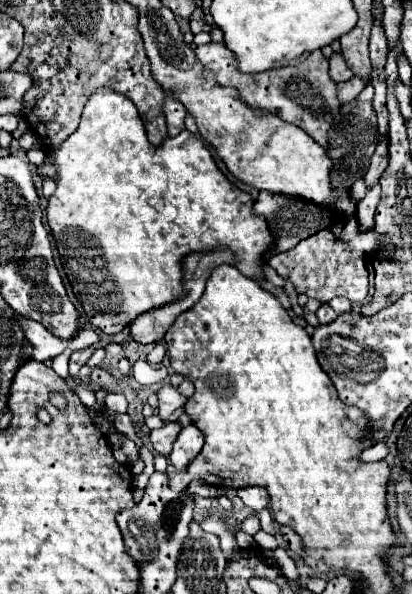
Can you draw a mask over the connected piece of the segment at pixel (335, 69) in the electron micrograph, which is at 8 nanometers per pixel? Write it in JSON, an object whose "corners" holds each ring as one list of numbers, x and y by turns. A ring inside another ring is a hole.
{"corners":[[333,53,333,57,329,59,329,75,331,75,331,79,333,79,335,83,353,79,353,71,349,69,347,61,345,61,339,53]]}

